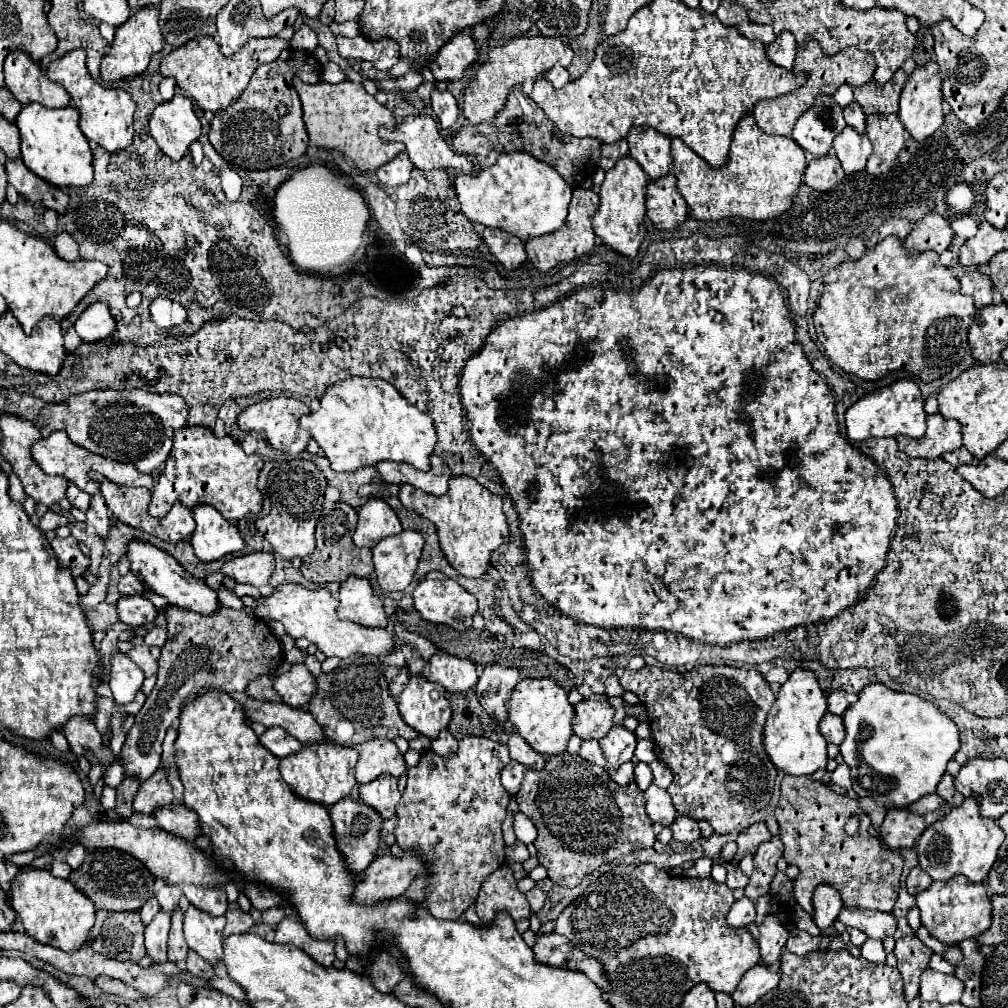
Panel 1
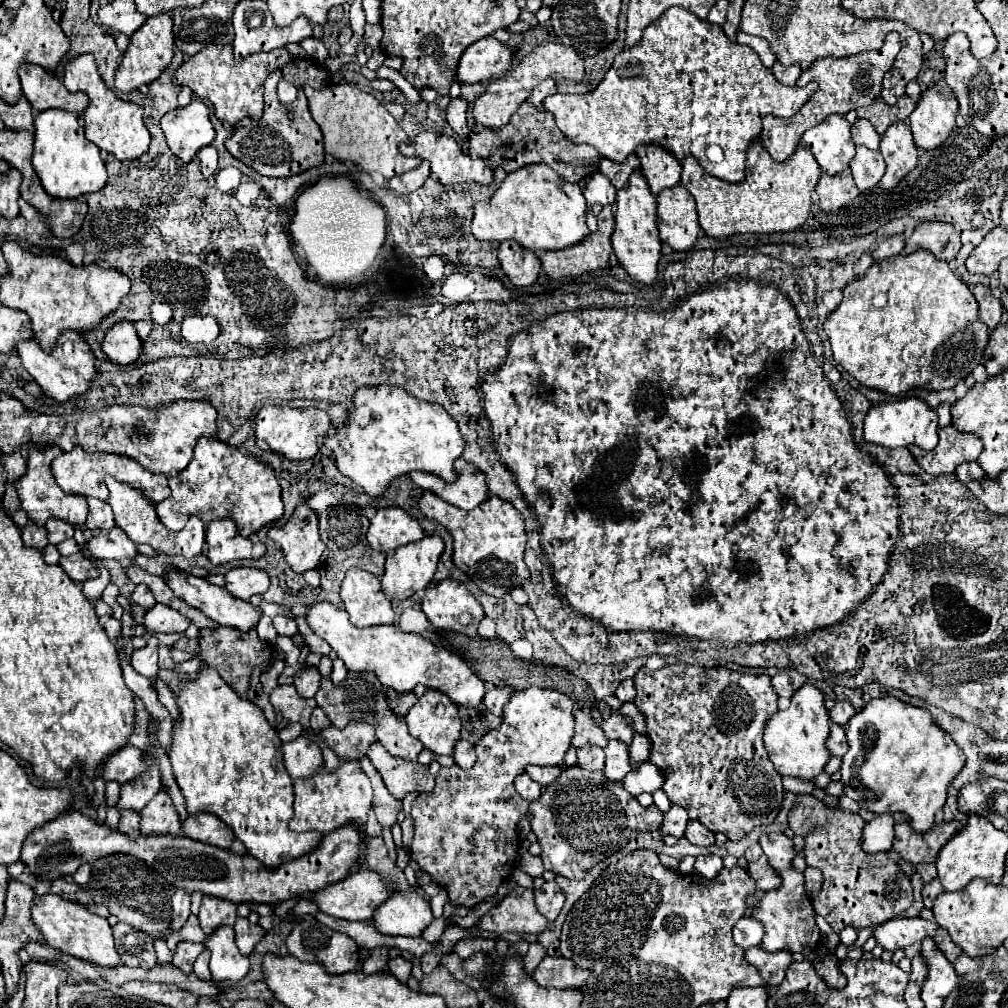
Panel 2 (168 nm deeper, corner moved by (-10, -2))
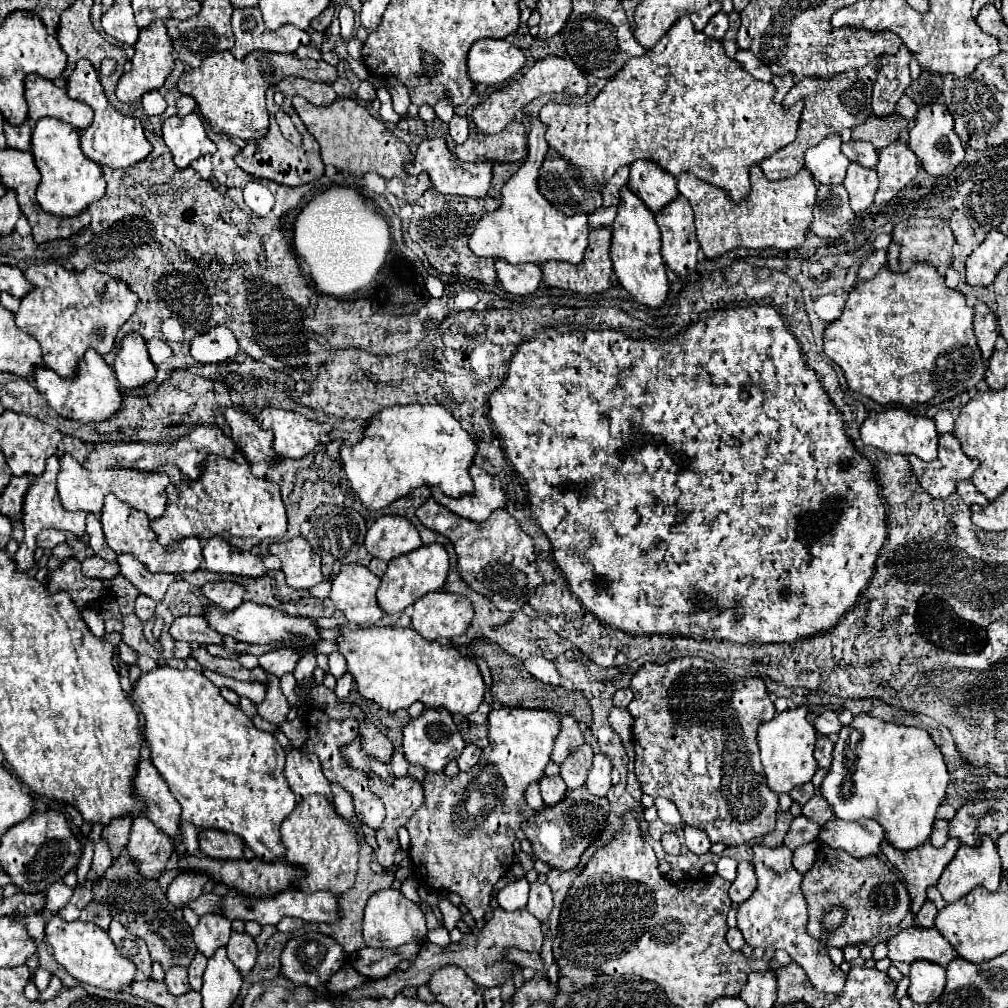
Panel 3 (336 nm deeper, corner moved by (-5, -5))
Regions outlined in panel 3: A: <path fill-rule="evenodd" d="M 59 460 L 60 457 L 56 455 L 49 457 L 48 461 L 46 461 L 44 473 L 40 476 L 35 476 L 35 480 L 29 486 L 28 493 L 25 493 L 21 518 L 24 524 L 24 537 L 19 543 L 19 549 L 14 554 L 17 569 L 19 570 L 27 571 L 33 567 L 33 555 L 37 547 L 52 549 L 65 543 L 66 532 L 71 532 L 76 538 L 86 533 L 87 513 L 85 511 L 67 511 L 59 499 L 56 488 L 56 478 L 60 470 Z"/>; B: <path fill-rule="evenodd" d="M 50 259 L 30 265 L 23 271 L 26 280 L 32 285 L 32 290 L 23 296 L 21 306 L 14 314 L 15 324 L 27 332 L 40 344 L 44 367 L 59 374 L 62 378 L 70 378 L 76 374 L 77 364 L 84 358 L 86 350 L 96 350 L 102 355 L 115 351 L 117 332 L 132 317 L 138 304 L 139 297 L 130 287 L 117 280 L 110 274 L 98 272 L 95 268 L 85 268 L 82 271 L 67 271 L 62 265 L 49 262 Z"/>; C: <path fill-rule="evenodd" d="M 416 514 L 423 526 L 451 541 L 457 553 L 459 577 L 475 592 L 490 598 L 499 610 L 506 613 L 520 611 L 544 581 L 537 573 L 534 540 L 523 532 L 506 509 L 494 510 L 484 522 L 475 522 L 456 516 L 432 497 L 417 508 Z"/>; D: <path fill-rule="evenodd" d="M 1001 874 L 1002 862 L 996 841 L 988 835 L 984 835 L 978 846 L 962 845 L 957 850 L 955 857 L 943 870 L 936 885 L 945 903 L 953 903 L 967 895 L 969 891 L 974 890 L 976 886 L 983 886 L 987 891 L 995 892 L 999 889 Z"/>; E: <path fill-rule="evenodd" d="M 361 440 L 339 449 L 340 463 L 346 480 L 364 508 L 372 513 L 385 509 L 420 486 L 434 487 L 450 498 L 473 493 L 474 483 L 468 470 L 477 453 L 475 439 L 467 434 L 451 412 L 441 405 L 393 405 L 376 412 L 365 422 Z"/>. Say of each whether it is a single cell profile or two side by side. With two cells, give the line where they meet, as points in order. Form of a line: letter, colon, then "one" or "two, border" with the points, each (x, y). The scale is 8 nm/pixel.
A: two, border (65, 533), (61, 529), (44, 528), (35, 537), (37, 546)
B: one
C: one
D: one
E: one

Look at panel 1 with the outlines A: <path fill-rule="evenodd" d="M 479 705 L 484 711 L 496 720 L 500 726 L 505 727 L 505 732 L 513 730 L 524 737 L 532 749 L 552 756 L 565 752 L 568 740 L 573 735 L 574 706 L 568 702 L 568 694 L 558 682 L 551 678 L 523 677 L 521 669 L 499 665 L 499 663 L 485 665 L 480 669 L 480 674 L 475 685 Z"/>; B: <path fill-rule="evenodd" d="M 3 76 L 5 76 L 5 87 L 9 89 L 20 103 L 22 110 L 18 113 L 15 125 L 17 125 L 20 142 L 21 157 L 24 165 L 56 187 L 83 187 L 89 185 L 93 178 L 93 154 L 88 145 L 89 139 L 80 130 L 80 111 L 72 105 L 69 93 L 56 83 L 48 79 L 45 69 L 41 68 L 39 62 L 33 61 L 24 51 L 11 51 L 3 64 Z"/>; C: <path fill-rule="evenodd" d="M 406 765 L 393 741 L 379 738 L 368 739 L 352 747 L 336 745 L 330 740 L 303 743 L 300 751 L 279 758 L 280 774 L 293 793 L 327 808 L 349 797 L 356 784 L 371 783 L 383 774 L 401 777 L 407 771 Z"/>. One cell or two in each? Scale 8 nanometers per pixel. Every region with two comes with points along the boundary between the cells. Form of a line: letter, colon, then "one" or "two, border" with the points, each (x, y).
A: two, border (523, 677), (511, 692), (511, 697), (508, 701), (508, 720), (505, 727)
B: two, border (71, 105), (50, 108), (40, 102), (32, 101), (27, 102), (23, 106)
C: two, border (354, 746), (353, 748), (358, 755), (354, 767), (354, 778), (357, 783)

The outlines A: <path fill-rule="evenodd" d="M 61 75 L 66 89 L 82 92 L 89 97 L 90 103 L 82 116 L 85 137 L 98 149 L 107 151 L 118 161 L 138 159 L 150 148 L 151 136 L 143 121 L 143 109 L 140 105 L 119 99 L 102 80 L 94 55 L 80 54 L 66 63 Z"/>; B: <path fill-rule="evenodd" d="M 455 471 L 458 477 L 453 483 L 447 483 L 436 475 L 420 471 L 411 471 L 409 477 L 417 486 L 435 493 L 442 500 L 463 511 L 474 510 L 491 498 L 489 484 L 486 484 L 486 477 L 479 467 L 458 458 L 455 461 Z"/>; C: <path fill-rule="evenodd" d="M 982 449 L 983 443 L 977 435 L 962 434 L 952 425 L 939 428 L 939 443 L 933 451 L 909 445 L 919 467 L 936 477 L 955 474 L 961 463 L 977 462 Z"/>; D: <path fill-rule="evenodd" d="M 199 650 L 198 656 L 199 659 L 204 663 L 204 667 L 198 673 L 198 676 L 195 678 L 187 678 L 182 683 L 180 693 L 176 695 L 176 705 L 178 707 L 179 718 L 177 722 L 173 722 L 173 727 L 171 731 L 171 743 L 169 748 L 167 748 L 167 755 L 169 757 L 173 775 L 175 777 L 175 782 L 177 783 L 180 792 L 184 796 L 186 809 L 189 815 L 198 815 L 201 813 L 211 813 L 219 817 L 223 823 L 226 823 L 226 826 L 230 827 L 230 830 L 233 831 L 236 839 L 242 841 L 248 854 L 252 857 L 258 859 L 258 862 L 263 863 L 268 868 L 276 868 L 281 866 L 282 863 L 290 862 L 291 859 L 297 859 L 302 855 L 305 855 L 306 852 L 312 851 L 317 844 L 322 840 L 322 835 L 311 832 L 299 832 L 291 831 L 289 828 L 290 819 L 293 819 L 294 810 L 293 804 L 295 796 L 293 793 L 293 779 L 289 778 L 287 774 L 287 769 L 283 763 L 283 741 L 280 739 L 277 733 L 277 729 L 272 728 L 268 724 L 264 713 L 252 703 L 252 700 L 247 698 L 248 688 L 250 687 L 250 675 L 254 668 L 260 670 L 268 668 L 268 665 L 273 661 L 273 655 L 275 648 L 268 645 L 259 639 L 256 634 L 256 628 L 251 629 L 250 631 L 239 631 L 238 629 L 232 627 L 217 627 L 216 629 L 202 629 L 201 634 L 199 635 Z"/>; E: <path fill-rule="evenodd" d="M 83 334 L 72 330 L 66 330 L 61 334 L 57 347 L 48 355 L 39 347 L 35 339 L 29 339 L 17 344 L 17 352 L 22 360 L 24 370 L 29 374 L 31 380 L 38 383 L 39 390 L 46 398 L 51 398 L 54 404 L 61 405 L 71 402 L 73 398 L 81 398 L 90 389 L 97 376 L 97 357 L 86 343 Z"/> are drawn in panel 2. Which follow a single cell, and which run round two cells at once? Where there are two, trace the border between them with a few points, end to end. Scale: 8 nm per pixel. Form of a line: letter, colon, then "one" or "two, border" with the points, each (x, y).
A: one
B: one
C: one
D: two, border (204, 667), (212, 667), (236, 692), (245, 697)
E: one

